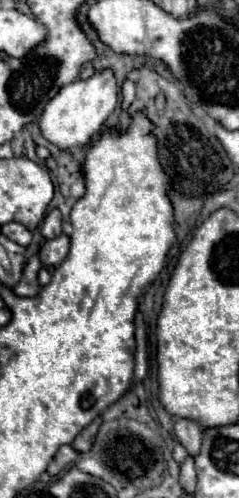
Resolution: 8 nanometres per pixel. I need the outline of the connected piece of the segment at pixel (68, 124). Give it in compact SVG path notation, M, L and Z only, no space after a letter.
M112 70L96 72L88 80L76 80L70 86L62 86L62 90L52 98L40 118L40 130L42 136L52 142L54 146L62 150L74 150L84 148L90 144L90 140L100 134L102 124L106 118L114 112L118 104L118 86Z

